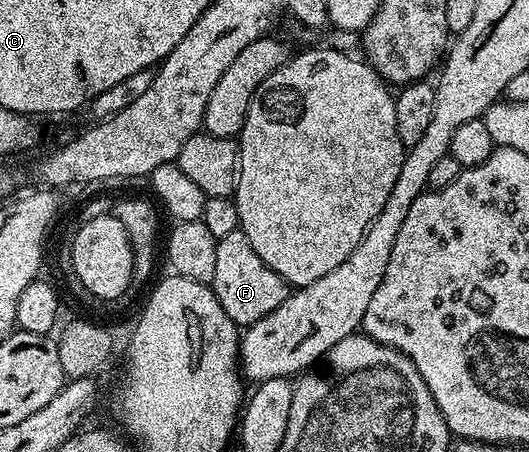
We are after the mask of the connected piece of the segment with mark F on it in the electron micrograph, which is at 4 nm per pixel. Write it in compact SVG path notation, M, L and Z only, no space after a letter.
M237 230L234 234L226 234L226 238L217 240L217 253L214 261L214 278L210 285L212 292L218 298L222 310L230 314L237 326L247 326L266 318L290 294L290 285L280 277L258 254L254 254L254 246L246 238L246 234Z

